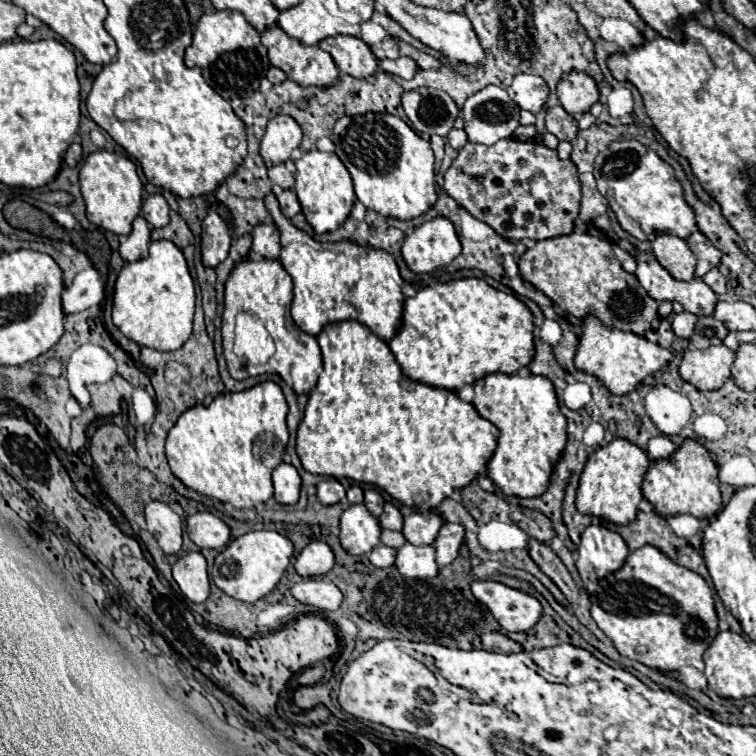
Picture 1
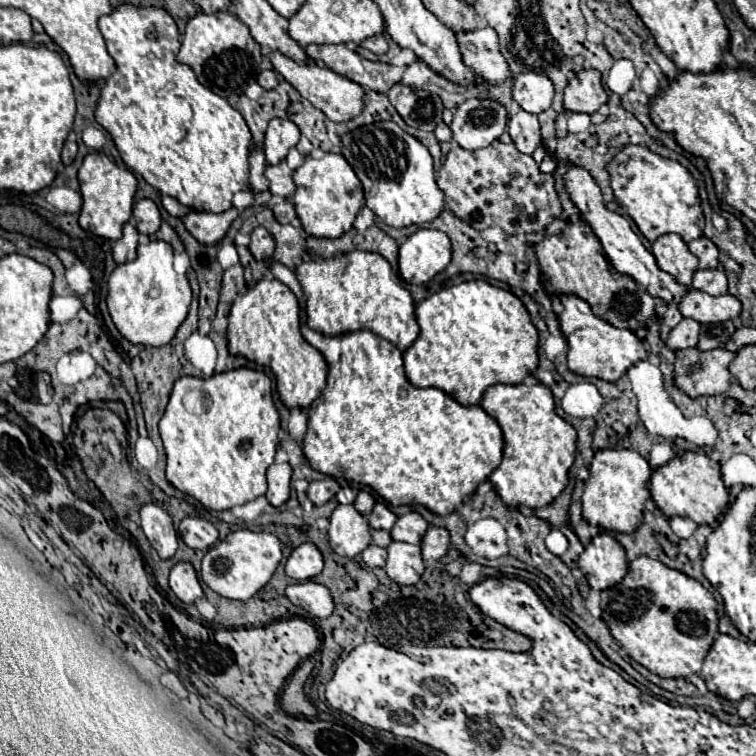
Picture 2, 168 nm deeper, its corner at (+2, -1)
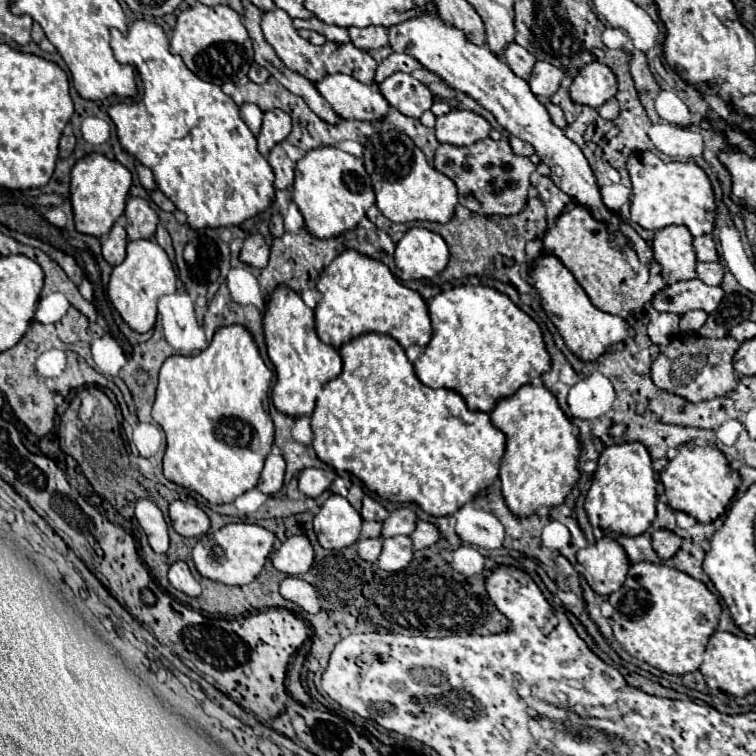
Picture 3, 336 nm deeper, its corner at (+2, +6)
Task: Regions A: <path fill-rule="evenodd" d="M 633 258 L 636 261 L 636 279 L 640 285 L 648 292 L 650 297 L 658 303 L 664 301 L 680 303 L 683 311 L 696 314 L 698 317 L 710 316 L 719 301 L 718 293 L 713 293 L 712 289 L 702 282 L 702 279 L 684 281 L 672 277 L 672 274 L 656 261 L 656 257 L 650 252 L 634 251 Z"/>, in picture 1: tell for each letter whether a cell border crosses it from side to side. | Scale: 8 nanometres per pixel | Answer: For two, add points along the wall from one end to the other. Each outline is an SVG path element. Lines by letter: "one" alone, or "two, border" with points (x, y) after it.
A: one

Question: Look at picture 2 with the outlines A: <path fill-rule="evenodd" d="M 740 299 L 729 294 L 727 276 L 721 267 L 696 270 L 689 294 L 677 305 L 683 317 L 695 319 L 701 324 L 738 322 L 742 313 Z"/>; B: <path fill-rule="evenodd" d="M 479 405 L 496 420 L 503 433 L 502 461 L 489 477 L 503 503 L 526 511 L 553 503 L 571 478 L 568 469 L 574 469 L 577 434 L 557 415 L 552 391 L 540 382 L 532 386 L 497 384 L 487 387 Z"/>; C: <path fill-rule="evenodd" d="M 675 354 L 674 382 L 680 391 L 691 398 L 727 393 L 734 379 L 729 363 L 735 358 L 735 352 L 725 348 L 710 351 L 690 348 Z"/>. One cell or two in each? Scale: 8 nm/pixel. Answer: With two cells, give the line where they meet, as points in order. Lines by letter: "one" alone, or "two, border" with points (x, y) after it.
A: two, border (692, 288), (715, 295), (728, 293)
B: one
C: one

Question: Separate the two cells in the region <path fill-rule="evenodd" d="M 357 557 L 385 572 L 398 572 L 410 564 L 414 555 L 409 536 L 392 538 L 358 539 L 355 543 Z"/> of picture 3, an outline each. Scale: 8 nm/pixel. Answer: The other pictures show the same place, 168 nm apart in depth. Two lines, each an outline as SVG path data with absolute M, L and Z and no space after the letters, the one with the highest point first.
M398 535L383 539L382 552L375 566L385 572L398 572L410 564L414 551L409 536Z
M358 539L355 543L355 551L357 557L367 563L376 565L380 552L382 552L383 539Z

